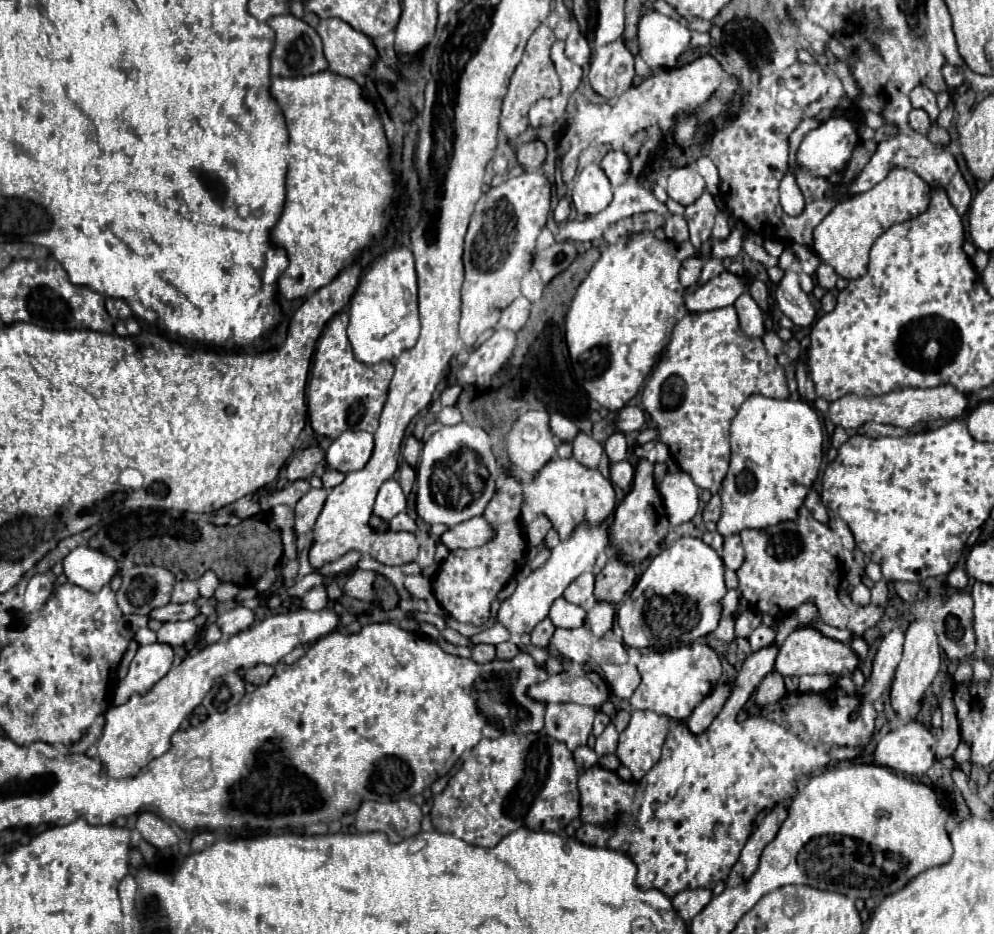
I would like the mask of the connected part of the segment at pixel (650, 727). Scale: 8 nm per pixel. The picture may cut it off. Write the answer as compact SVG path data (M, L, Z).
M634 710L628 726L622 730L616 756L640 780L660 758L664 744L666 718L652 710Z

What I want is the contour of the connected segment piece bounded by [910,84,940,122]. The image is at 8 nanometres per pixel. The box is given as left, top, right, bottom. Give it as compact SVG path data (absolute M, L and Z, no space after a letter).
M918 84L912 88L910 92L910 102L914 108L920 108L924 112L928 112L928 116L932 118L932 122L938 116L938 106L936 106L936 94L932 90L928 90L924 84Z

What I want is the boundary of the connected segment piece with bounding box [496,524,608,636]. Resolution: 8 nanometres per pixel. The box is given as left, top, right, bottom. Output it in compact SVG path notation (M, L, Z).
M586 524L578 526L566 540L562 540L556 548L552 548L552 556L548 558L548 562L542 568L532 570L516 586L516 590L512 592L512 596L506 598L500 604L500 610L496 614L496 622L500 622L510 634L518 634L518 636L530 634L542 620L548 618L552 602L564 594L564 590L568 588L568 584L574 582L580 574L592 570L592 566L594 566L600 550L606 544L606 540L608 540L608 536L600 528L592 530Z

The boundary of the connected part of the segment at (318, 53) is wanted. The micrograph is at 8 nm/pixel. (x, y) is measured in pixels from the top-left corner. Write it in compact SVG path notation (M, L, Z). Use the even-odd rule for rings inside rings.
M282 14L282 16L272 16L268 20L268 26L276 32L276 46L274 46L274 56L272 56L272 74L276 74L276 76L304 76L304 74L322 72L328 68L318 32L310 24L306 24L300 18L294 18L292 14Z

